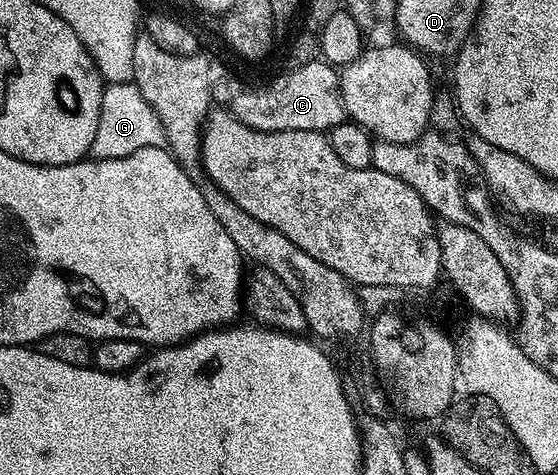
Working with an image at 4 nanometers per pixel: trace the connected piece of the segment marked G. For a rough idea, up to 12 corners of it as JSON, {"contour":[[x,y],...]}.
{"contour":[[132,81],[105,84],[90,153],[122,159],[165,144]]}

